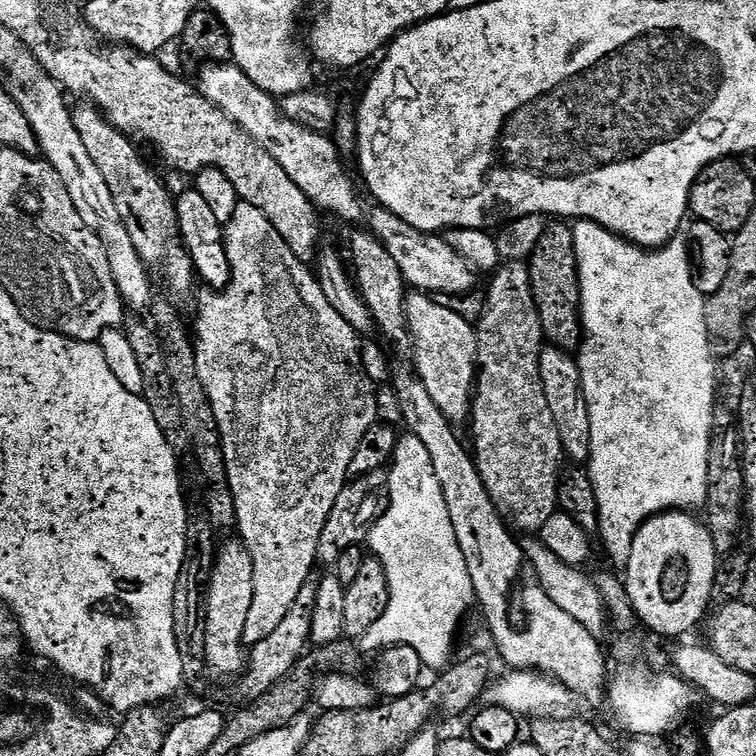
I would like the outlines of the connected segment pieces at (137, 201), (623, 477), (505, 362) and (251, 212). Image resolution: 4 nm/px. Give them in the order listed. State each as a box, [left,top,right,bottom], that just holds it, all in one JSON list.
[[72,102,198,305],[571,220,718,569],[470,263,565,534],[194,202,377,646]]

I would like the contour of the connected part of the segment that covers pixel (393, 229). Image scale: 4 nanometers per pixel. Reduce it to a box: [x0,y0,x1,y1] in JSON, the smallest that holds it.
[366,206,477,296]

